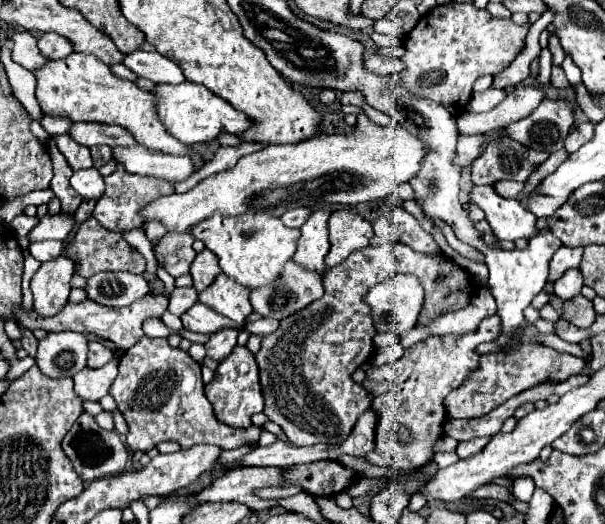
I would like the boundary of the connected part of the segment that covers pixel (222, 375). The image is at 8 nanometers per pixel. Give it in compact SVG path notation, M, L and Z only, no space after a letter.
M235 346L233 352L215 370L215 380L209 386L205 386L205 394L209 402L213 404L217 420L229 426L249 428L251 414L263 412L263 396L261 396L261 386L259 386L255 354L247 346Z

